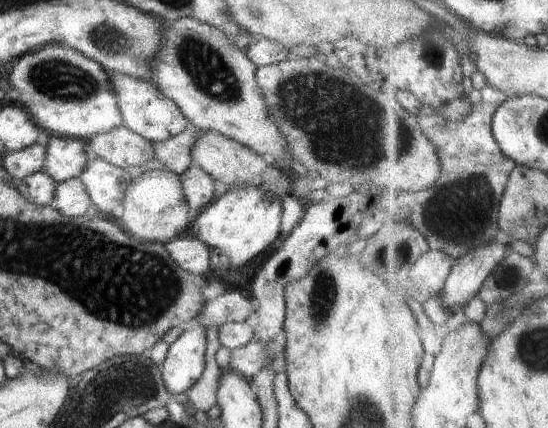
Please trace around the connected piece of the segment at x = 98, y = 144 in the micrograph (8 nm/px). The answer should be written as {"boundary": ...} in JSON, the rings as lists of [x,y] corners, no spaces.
{"boundary":[[[125,125],[88,137],[86,142],[91,154],[121,169],[141,166],[155,159],[152,142]]]}

